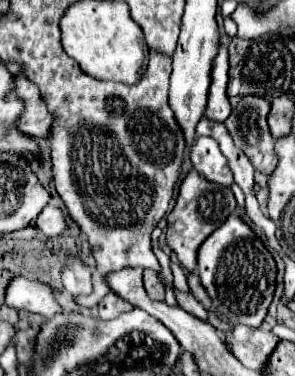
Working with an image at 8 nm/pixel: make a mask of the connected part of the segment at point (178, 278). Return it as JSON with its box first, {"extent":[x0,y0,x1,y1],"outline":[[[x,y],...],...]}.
{"extent":[171,262,189,292],"outline":[[[173,262],[171,268],[173,268],[173,284],[175,284],[175,288],[181,290],[181,292],[187,292],[189,286],[187,286],[187,274],[185,274],[185,270],[177,262]]]}

